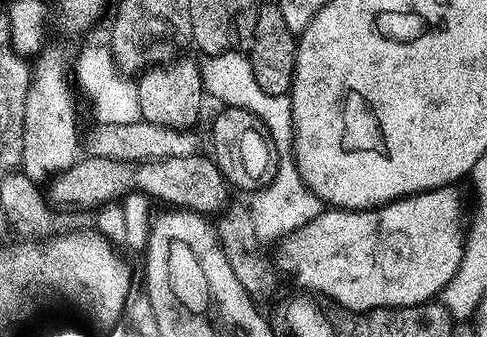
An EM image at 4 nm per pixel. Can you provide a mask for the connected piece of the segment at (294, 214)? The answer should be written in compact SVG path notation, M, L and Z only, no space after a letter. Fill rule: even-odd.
M239 50L227 51L224 55L214 55L203 60L200 76L204 78L204 90L212 95L224 107L241 107L266 125L276 149L276 175L271 183L251 196L250 210L254 221L254 233L258 233L260 242L271 245L283 235L292 237L318 217L322 210L320 199L311 191L299 173L296 157L293 154L292 136L292 100L288 95L266 93L258 81L254 81L254 69L251 58L240 56Z

